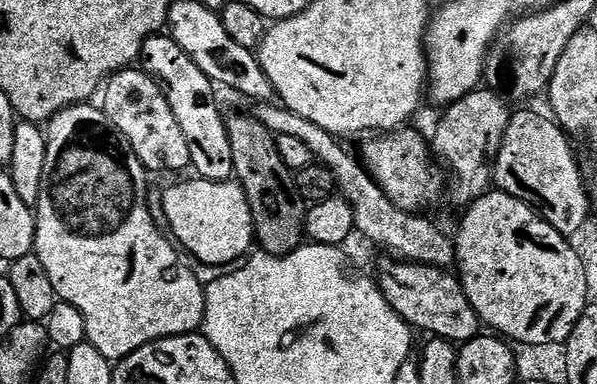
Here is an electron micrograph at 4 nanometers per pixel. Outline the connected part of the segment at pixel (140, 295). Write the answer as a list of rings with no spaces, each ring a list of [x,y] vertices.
[[[90,103],[76,104],[74,108],[67,108],[65,111],[59,112],[46,125],[47,149],[45,150],[44,174],[41,178],[39,201],[33,207],[35,214],[34,254],[41,260],[41,265],[45,268],[45,274],[52,283],[56,297],[60,301],[68,303],[69,306],[76,307],[84,316],[86,343],[93,345],[105,359],[118,362],[136,352],[141,346],[152,344],[154,340],[198,333],[202,329],[203,315],[205,314],[205,298],[203,297],[205,288],[202,283],[199,285],[198,278],[179,261],[180,253],[177,251],[176,245],[164,235],[161,228],[161,233],[159,233],[159,228],[155,225],[155,220],[151,217],[146,202],[135,193],[135,180],[131,177],[131,172],[127,169],[122,154],[119,153],[120,145],[118,143],[115,145],[111,141],[112,133],[103,125],[105,117],[102,111],[98,107],[91,107]]]

